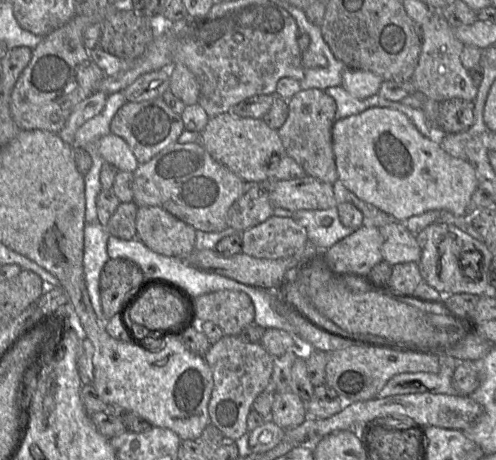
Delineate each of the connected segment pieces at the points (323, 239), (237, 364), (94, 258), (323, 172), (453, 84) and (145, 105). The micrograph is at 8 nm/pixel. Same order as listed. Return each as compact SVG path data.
M337 207L298 210L292 218L305 228L308 241L323 252L355 231L341 223Z
M224 335L211 344L204 358L213 373L213 390L208 404L210 423L223 433L227 441L236 441L248 433L247 418L252 403L271 383L274 358L278 357L270 355L260 343Z
M85 223L83 270L86 288L92 307L100 321L105 321L100 299L100 274L109 256L107 242L109 233L98 223Z
M301 89L288 100L288 109L285 123L278 129L286 155L293 158L306 175L333 185L338 181L332 148L332 127L336 112L334 99L321 89Z
M440 11L434 12L425 24L419 26L422 48L418 64L411 77L416 92L438 103L453 98L474 101L478 87L474 85L469 71L461 63L460 55L465 45L455 36L454 28L442 17Z
M162 97L142 102L127 101L117 111L111 122L111 133L127 142L139 164L148 162L164 148L177 143L184 129L181 115L174 112Z

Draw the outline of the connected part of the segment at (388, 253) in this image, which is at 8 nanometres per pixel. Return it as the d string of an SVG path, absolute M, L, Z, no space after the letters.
M387 222L378 229L383 238L382 261L391 266L407 262L418 264L421 248L415 234L411 233L402 222Z

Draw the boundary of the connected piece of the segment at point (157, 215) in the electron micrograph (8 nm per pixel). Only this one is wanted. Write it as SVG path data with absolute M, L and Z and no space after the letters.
M156 206L138 207L136 237L155 253L179 257L195 250L196 230Z

